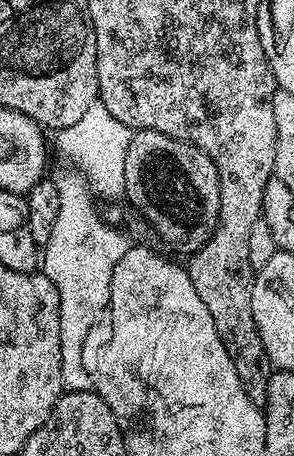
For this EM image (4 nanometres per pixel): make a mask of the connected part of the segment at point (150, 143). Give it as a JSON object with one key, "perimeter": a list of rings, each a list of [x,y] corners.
{"perimeter":[[[153,130],[136,131],[125,153],[123,192],[151,223],[152,230],[169,247],[180,248],[183,254],[201,250],[215,233],[221,206],[217,166],[197,146]]]}

